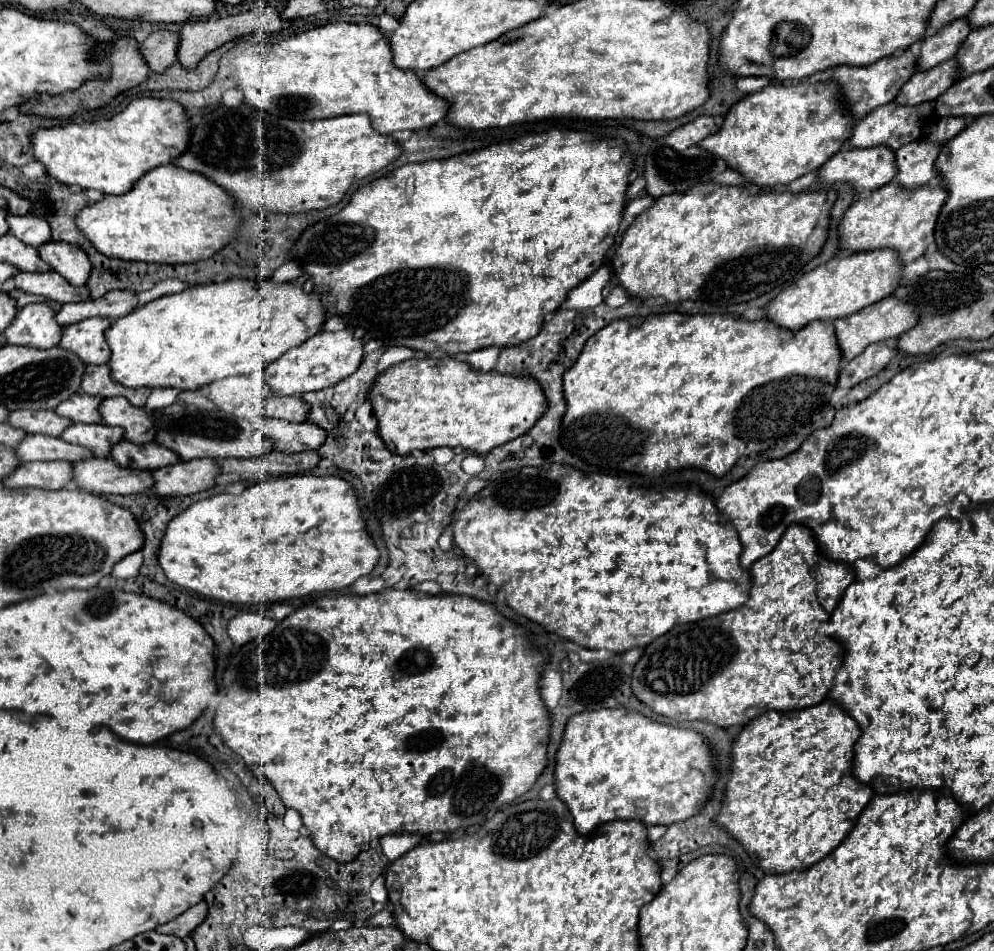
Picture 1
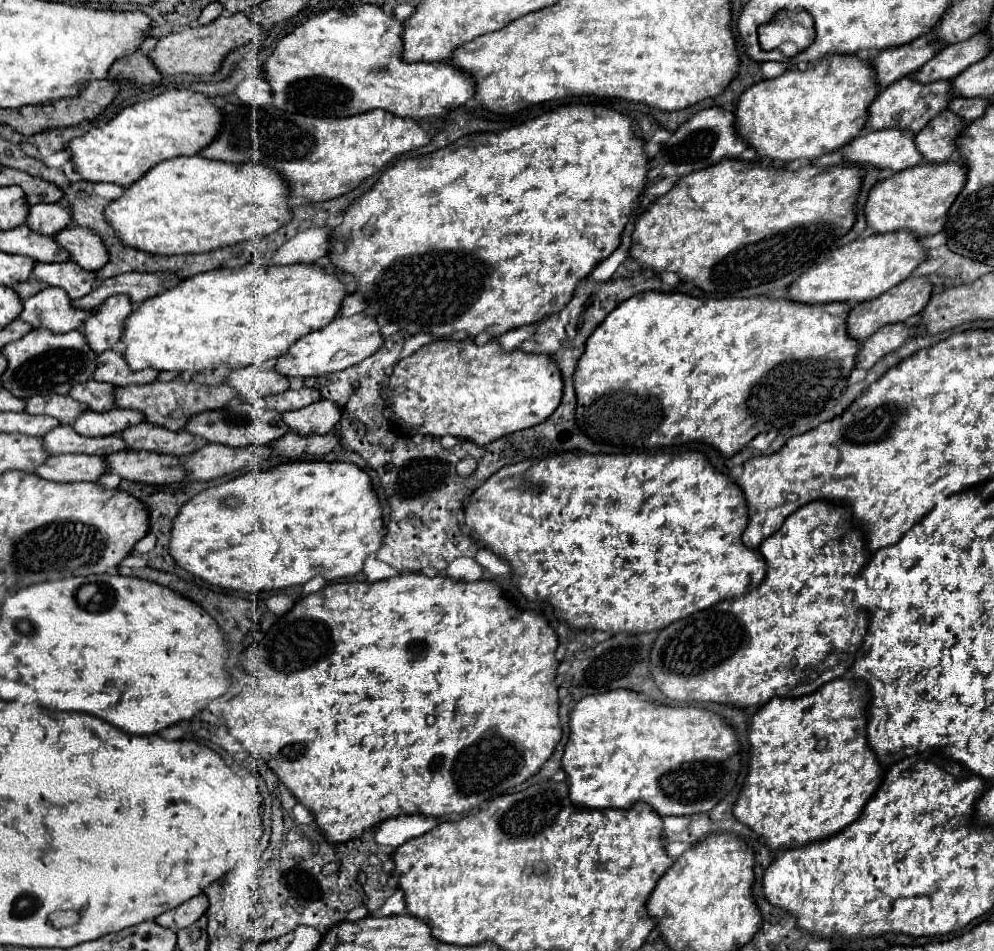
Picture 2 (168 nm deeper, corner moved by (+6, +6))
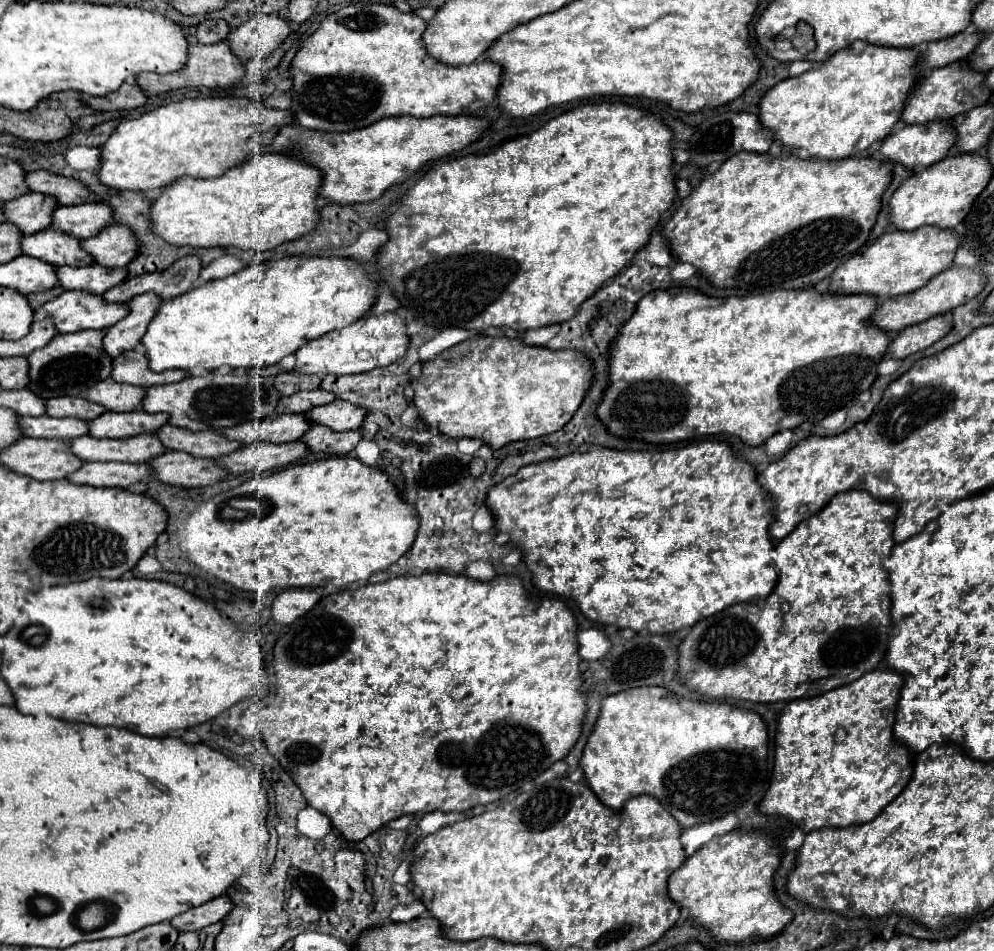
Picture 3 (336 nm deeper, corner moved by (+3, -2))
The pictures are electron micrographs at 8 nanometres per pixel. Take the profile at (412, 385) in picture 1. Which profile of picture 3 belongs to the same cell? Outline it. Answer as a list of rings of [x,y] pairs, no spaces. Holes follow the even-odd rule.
[[[473,337],[467,341],[461,341],[457,345],[453,345],[451,349],[443,351],[441,355],[437,355],[437,359],[431,359],[427,363],[423,363],[423,375],[419,381],[415,381],[413,385],[413,403],[419,407],[419,415],[425,423],[429,423],[431,427],[437,427],[441,431],[441,435],[453,437],[453,439],[461,439],[461,437],[473,437],[473,439],[481,439],[485,445],[489,445],[491,449],[501,449],[507,443],[519,441],[519,439],[535,439],[539,435],[549,435],[559,431],[561,427],[565,427],[571,417],[575,415],[575,411],[579,409],[587,389],[591,387],[591,361],[587,361],[587,357],[583,357],[583,353],[573,353],[571,349],[547,349],[547,347],[537,347],[537,345],[525,345],[521,341],[521,337]]]

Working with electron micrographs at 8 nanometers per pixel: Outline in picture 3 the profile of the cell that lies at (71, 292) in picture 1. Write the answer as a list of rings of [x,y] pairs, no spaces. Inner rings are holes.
[[[103,265],[89,267],[63,267],[57,269],[59,285],[63,289],[87,289],[91,293],[103,295],[107,289],[123,283],[127,279],[127,269],[107,269]]]

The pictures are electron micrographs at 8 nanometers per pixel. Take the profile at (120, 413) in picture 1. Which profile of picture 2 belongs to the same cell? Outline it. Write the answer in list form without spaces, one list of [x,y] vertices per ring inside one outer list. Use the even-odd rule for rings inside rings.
[[[174,379],[170,383],[154,381],[148,385],[132,385],[132,387],[116,387],[114,389],[116,407],[140,411],[140,413],[144,413],[148,423],[152,423],[156,427],[166,427],[170,431],[180,431],[192,415],[206,411],[206,409],[218,409],[234,397],[236,397],[236,393],[224,383],[212,387],[212,385],[198,385],[198,383],[190,381],[184,385],[184,383],[180,383],[180,379]]]

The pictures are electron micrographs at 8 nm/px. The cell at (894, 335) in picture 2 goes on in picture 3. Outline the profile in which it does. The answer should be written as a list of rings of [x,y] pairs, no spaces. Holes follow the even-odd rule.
[[[943,315],[931,317],[911,327],[905,327],[891,341],[883,359],[905,359],[911,353],[923,351],[925,347],[931,347],[933,343],[943,339],[951,331],[951,327],[953,327],[953,321],[947,321]]]

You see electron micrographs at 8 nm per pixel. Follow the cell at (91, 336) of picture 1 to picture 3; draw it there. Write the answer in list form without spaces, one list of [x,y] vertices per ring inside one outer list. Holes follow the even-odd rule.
[[[143,293],[143,297],[131,299],[129,301],[131,313],[107,329],[107,335],[103,339],[105,351],[111,357],[119,357],[139,347],[159,305],[161,305],[161,297],[155,297],[155,293]]]

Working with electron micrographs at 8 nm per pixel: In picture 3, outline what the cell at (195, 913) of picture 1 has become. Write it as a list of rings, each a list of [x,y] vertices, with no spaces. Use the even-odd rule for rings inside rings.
[[[221,895],[221,897],[215,897],[215,899],[199,905],[199,907],[193,907],[193,909],[177,915],[171,921],[171,925],[177,931],[197,931],[207,925],[223,921],[231,909],[233,909],[233,901],[227,895]]]

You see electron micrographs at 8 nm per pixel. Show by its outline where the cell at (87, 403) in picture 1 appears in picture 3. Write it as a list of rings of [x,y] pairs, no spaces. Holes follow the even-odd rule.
[[[105,379],[99,385],[91,387],[85,395],[89,401],[99,403],[103,407],[107,407],[109,411],[133,411],[139,409],[143,397],[145,397],[145,389],[135,389],[135,385],[119,385],[117,381]]]

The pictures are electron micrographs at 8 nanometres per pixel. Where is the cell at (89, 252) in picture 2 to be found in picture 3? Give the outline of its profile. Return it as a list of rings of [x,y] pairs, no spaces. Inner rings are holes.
[[[111,225],[97,237],[81,241],[83,249],[95,257],[95,263],[105,267],[125,267],[139,253],[139,241],[127,229],[127,225]]]

